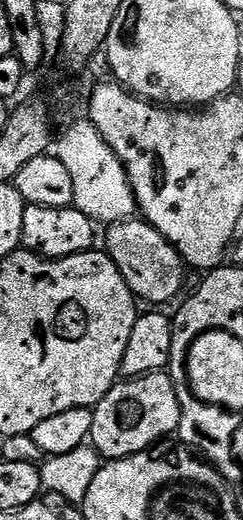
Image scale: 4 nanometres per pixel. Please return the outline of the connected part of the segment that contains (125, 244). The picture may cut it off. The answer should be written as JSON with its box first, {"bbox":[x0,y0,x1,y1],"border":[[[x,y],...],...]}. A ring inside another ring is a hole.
{"bbox":[105,220,189,304],"border":[[[128,220],[125,222],[112,222],[106,227],[107,246],[105,252],[117,264],[125,284],[136,299],[143,298],[147,304],[159,304],[155,302],[171,302],[183,290],[183,281],[189,273],[185,260],[175,246],[157,232],[145,220]]]}

